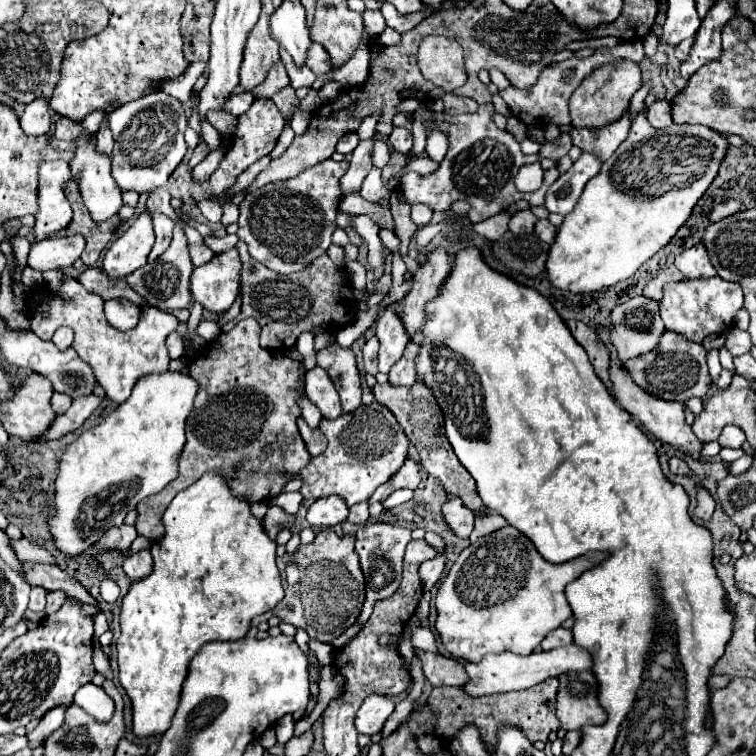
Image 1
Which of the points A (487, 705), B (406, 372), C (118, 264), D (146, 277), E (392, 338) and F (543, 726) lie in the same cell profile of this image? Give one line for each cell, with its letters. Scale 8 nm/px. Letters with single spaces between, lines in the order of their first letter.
A F
B
C
D
E

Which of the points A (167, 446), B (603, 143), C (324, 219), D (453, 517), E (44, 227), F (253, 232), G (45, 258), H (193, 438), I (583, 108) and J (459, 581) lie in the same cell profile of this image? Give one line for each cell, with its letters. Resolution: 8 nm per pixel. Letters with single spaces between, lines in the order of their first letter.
A
B
C F
D
E
G
H
I
J

